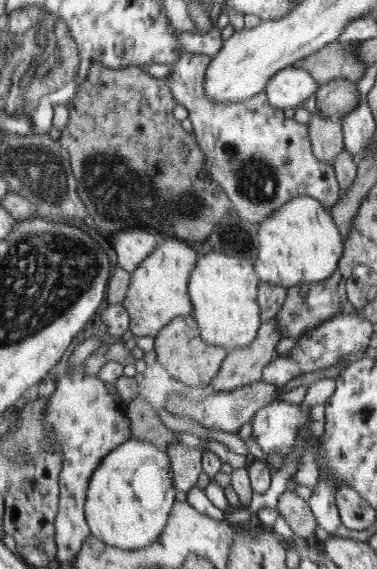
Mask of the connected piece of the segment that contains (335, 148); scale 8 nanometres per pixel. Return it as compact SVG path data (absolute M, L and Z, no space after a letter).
M320 112L311 115L308 124L313 155L321 163L335 163L335 156L344 149L342 124L323 117Z

